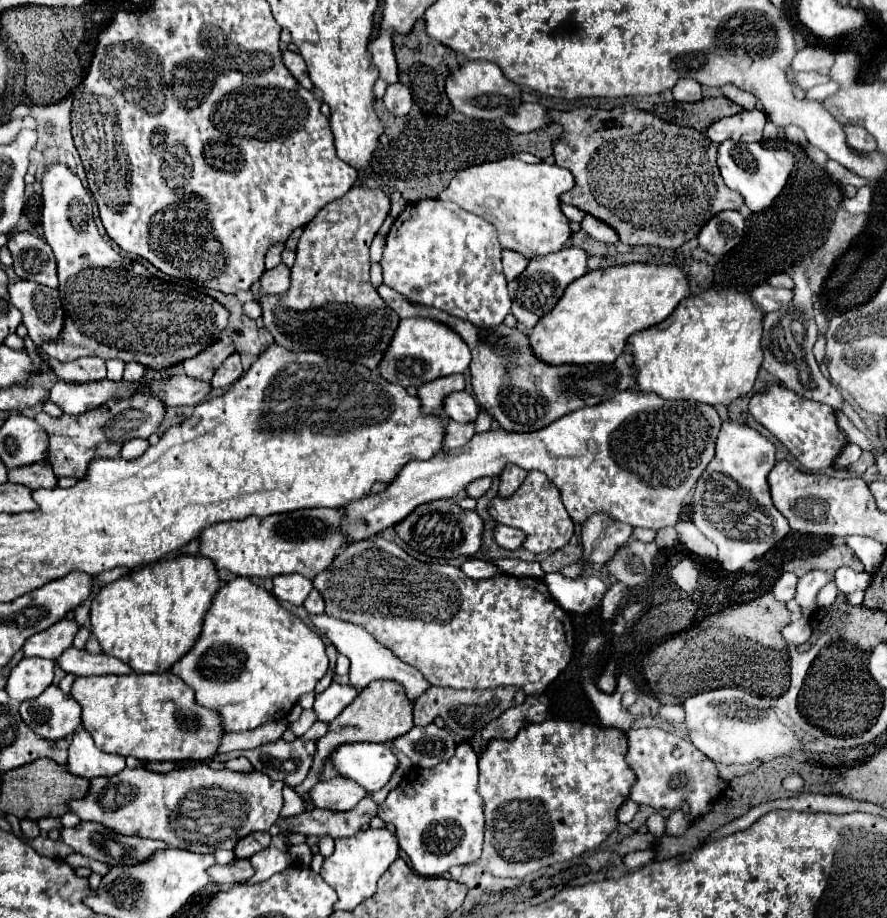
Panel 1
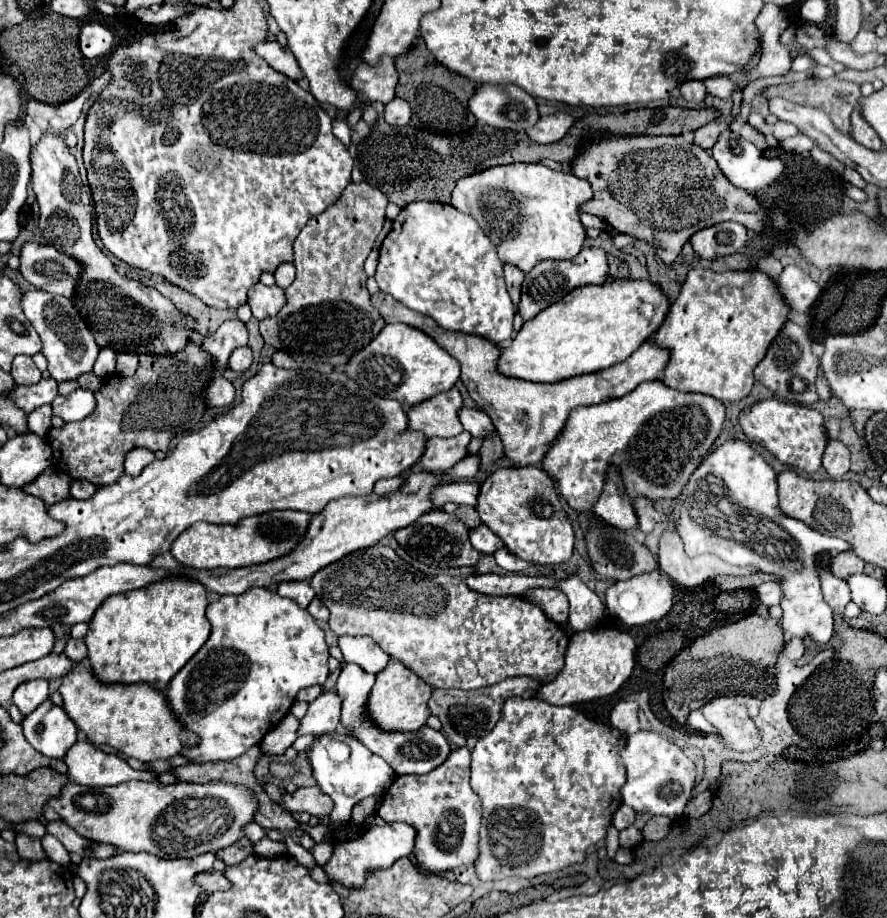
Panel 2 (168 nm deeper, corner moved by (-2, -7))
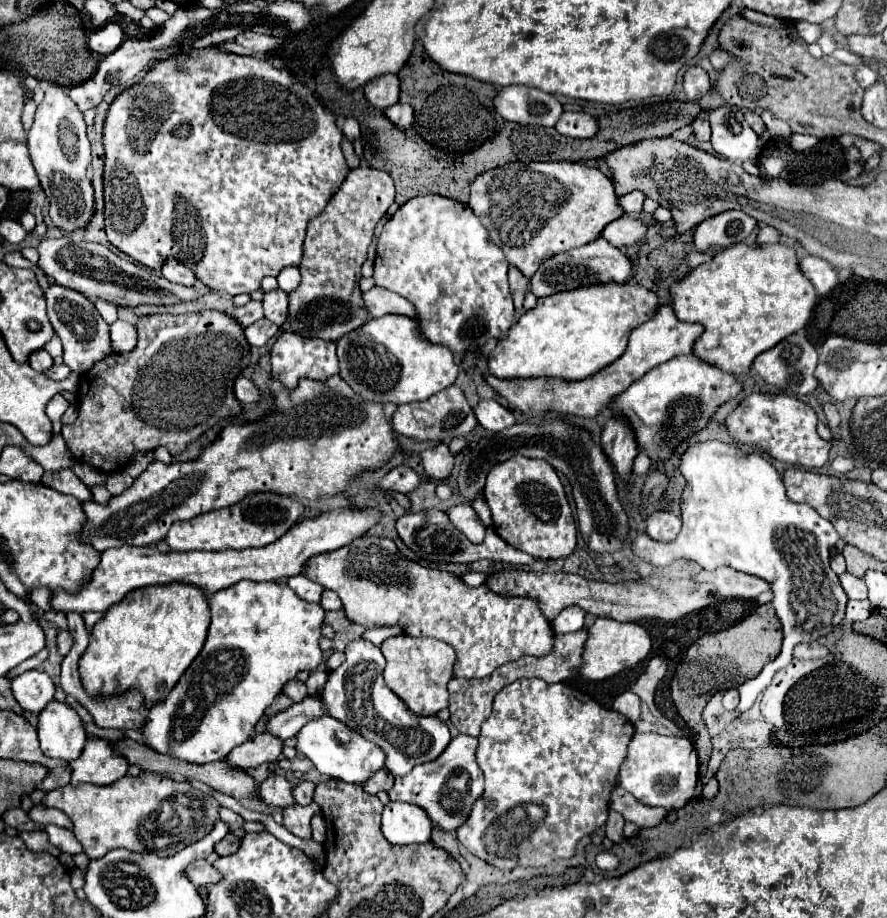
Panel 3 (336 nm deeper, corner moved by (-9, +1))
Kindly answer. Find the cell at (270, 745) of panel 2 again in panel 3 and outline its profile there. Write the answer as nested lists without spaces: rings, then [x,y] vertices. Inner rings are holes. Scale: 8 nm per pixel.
[[[255,734],[245,744],[235,746],[229,756],[225,756],[227,766],[231,768],[243,768],[245,772],[257,768],[265,762],[275,762],[283,750],[283,742],[275,740],[275,736],[267,734]]]

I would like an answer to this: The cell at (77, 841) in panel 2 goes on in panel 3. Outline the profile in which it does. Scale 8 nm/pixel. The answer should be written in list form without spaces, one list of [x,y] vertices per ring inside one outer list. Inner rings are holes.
[[[43,804],[33,806],[27,814],[31,816],[33,822],[37,822],[37,824],[41,824],[41,826],[55,824],[55,826],[61,826],[61,828],[71,828],[71,820],[69,820],[63,812],[59,812],[59,810],[55,810],[55,808],[47,808],[47,806],[43,806]]]

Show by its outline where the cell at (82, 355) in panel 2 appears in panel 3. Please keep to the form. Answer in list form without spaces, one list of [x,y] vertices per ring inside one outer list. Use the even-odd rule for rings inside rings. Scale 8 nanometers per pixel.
[[[53,284],[49,290],[45,290],[45,298],[47,298],[47,314],[49,320],[57,332],[57,336],[63,342],[63,356],[65,356],[65,364],[77,372],[83,374],[87,370],[93,368],[95,362],[103,360],[105,356],[109,356],[111,350],[111,340],[109,340],[109,324],[101,318],[101,314],[95,310],[93,304],[89,304],[89,300],[75,292],[75,290],[67,290],[59,284]]]

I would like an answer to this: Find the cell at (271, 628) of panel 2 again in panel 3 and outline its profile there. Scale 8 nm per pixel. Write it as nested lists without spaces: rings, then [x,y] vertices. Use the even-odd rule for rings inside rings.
[[[237,582],[215,592],[209,598],[209,608],[211,624],[203,650],[185,670],[167,700],[149,708],[147,720],[141,728],[143,744],[147,748],[189,764],[209,764],[221,760],[235,746],[247,742],[255,724],[281,692],[283,684],[293,680],[297,672],[315,670],[323,662],[319,638],[325,610],[321,604],[307,604],[305,600],[299,600],[299,596],[295,596],[285,582]]]

